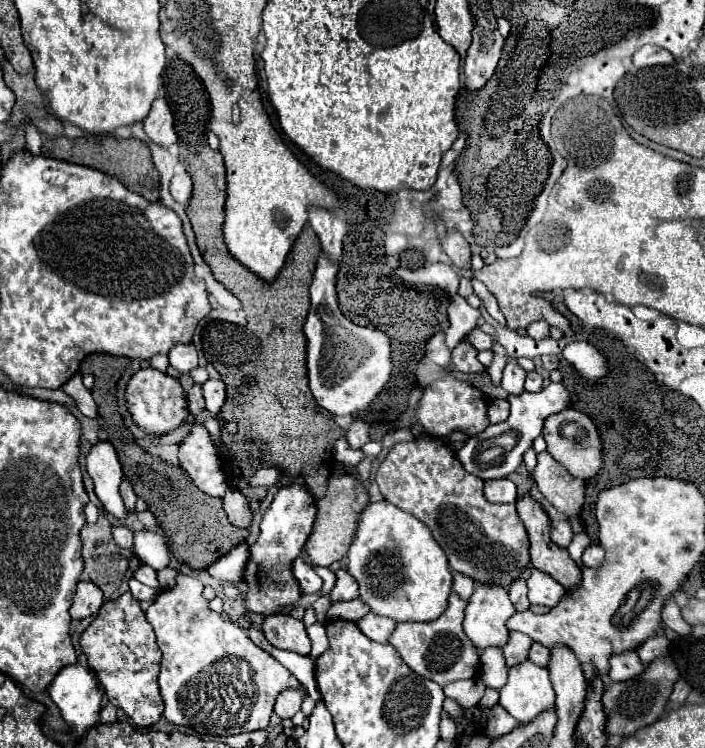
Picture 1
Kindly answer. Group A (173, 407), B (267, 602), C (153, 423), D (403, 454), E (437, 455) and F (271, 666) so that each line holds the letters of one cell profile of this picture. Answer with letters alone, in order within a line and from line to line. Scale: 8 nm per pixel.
A C
B
D E
F

